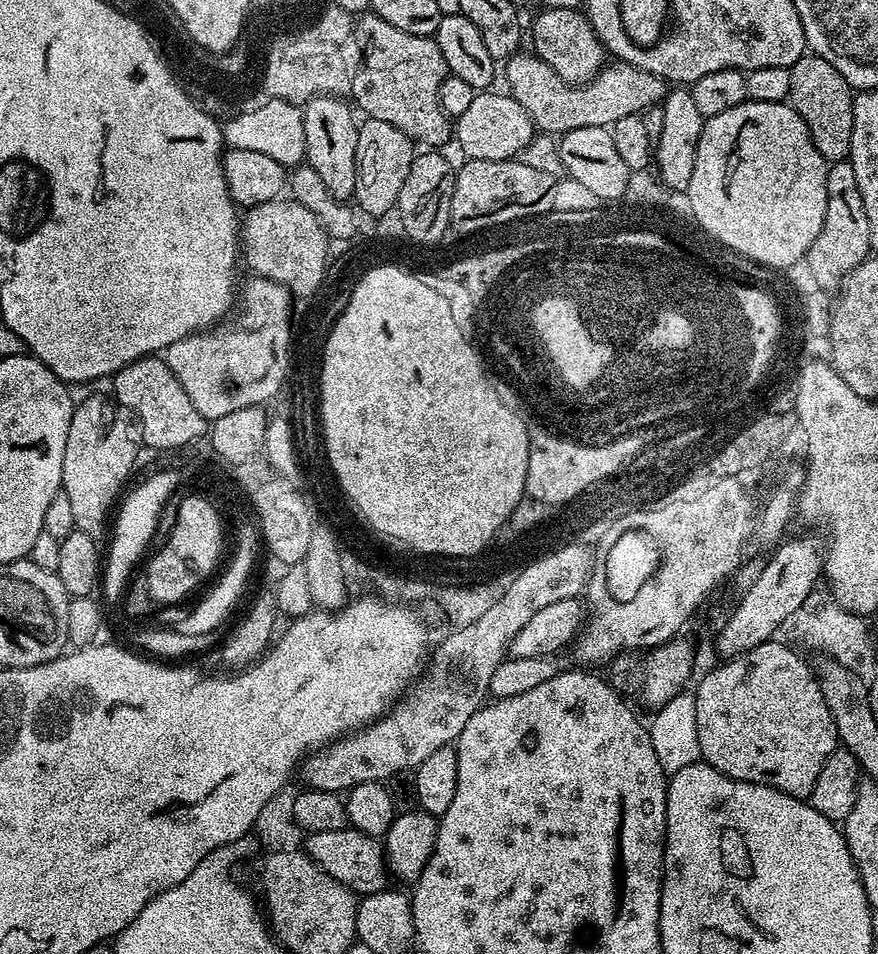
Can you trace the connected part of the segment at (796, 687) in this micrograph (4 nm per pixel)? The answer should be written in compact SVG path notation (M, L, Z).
M776 638L767 640L766 643L754 646L742 654L725 659L723 662L720 662L724 664L710 669L701 678L700 685L694 688L696 713L698 714L698 746L700 747L703 763L709 764L714 770L718 770L735 780L770 786L782 794L790 794L794 798L807 801L812 795L814 782L818 778L818 774L822 774L822 766L826 766L826 758L830 758L830 754L836 752L838 737L836 735L836 727L834 726L834 718L830 714L830 706L826 706L826 698L822 698L820 682L814 668L811 668L794 649L787 648L786 645L779 644L778 641L779 639Z

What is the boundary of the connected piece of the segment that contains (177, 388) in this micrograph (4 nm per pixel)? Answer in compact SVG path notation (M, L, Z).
M159 355L143 356L141 360L127 364L112 377L112 392L121 409L129 408L136 415L140 436L152 448L176 450L197 429L198 414L194 402L190 402L186 390L182 390L182 382L174 378L170 366Z

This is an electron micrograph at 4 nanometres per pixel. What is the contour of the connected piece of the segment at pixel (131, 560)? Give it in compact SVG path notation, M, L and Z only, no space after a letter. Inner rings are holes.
M170 470L156 472L152 477L149 478L149 480L142 481L132 493L129 491L127 495L123 497L122 503L119 505L119 508L121 507L120 513L118 513L118 508L118 511L114 516L114 524L116 520L116 533L114 533L112 536L112 549L110 549L109 552L107 549L106 567L102 572L102 592L104 588L105 594L108 595L110 599L118 599L119 601L121 597L125 595L126 585L129 583L130 577L133 575L133 573L131 574L132 567L139 562L140 555L142 555L144 551L146 551L145 553L149 551L148 543L151 542L152 535L154 535L156 532L156 523L158 523L160 520L160 511L162 511L164 507L169 507L171 491L173 489L173 485L176 485L176 479L177 477L174 476Z

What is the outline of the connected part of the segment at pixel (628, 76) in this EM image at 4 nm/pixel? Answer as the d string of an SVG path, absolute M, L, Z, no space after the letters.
M524 50L506 61L502 68L502 76L508 79L507 91L526 110L533 125L541 133L547 134L563 134L570 130L578 130L582 126L608 128L614 122L618 122L618 118L626 118L626 114L643 114L653 106L663 105L664 97L670 91L669 81L646 70L638 70L638 66L630 66L621 60L605 63L589 84L568 84L562 78L558 78L558 74L554 74L554 70L550 70L550 66L546 66L546 62L542 62L539 56Z

